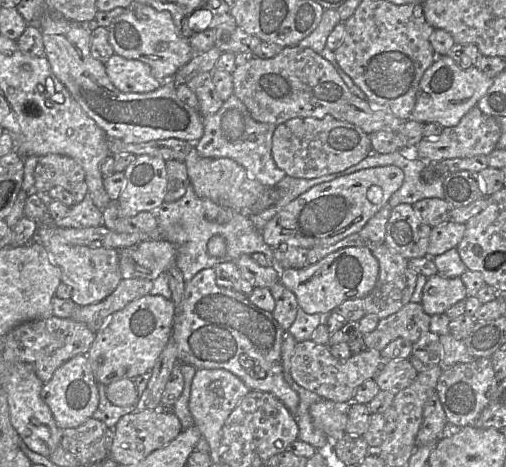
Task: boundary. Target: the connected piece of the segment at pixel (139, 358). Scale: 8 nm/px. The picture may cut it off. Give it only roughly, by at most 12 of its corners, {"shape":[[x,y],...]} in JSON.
{"shape":[[173,301],[115,312],[86,353],[97,383],[151,371],[171,337]]}

